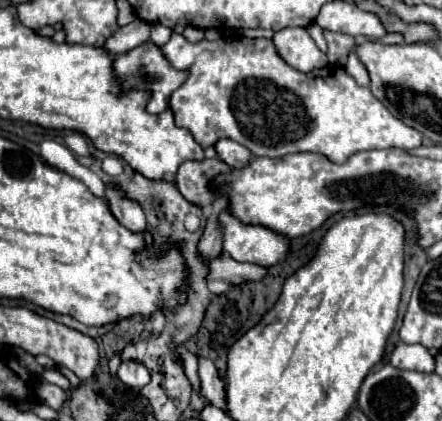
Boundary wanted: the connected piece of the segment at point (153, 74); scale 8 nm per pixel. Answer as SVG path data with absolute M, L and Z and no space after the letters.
M143 43L135 47L135 51L127 51L127 55L119 55L115 59L115 73L123 81L125 89L149 89L151 91L151 101L147 103L149 113L161 113L167 109L171 93L179 83L183 83L183 71L175 71L163 55L159 55L159 47L155 43Z

